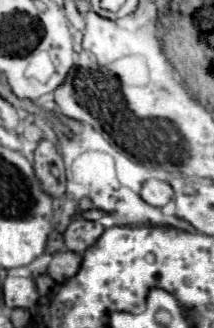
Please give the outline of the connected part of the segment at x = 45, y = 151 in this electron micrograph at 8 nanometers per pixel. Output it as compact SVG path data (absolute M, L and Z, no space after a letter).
M43 138L35 150L35 174L41 182L41 188L53 198L65 194L65 164L57 146Z

